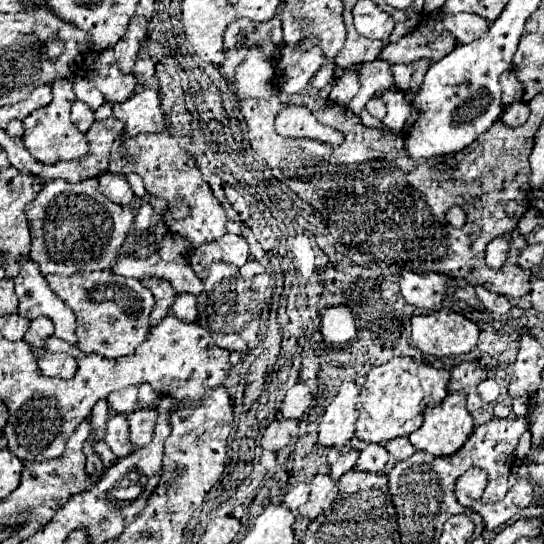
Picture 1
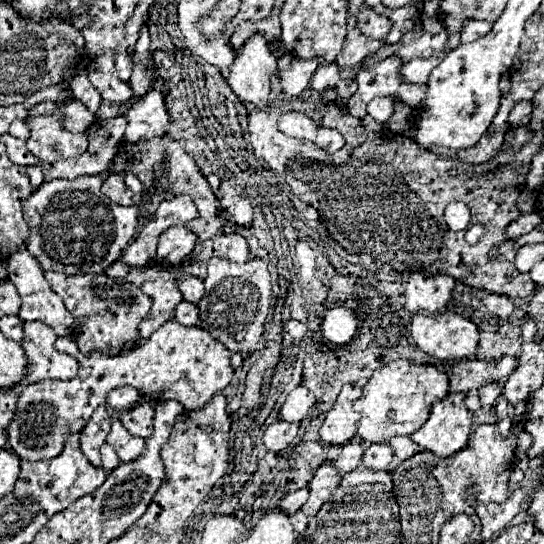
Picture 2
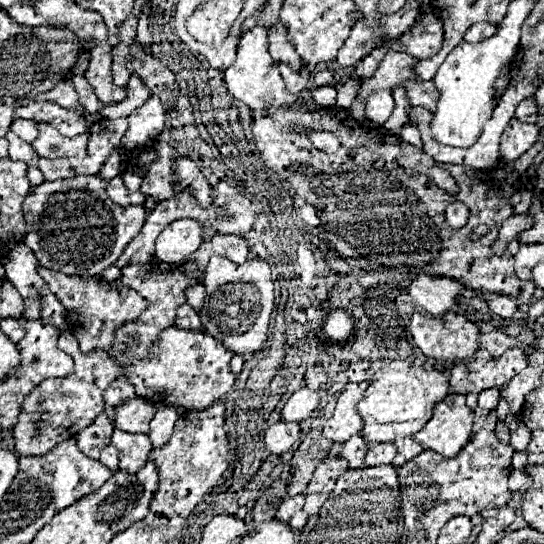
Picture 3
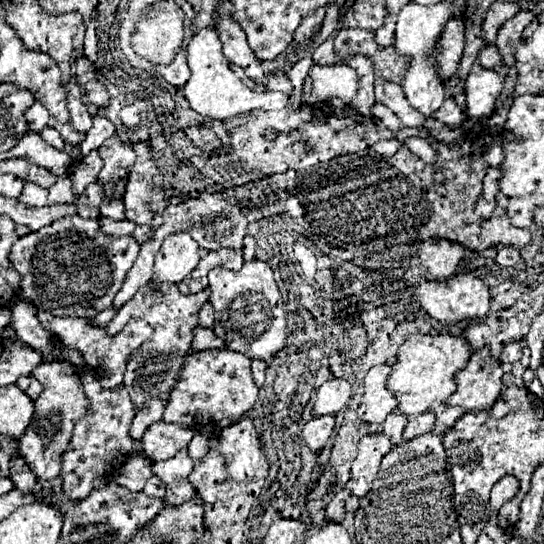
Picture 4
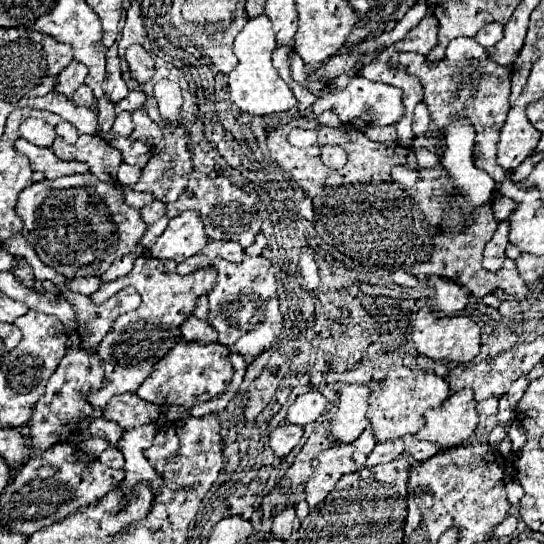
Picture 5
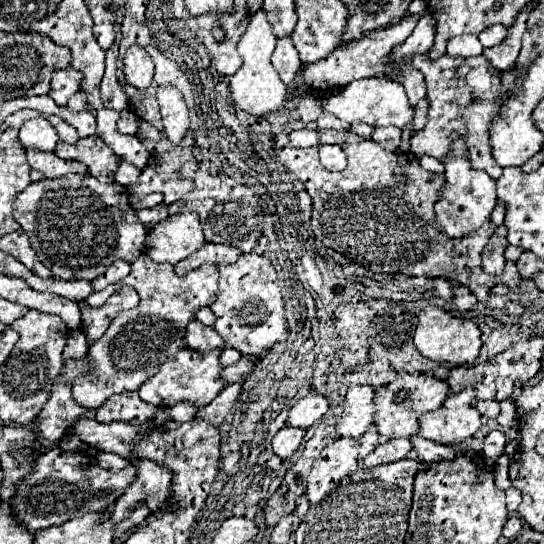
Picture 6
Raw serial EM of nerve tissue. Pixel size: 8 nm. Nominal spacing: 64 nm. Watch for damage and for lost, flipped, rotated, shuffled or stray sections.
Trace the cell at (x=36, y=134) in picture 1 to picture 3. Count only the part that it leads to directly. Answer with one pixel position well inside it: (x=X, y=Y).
(x=51, y=144)

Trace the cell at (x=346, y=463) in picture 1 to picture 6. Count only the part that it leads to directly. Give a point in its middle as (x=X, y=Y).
(x=370, y=441)

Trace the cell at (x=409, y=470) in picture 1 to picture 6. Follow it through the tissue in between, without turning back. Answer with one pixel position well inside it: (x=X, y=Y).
(x=457, y=510)

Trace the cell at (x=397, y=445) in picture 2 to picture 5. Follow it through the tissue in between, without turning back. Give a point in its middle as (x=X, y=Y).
(x=421, y=451)

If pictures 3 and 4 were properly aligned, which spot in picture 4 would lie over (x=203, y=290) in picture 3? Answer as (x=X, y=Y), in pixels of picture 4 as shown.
(x=208, y=304)

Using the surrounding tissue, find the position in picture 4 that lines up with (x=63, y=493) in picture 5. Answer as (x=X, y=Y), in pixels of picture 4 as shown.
(x=115, y=533)

